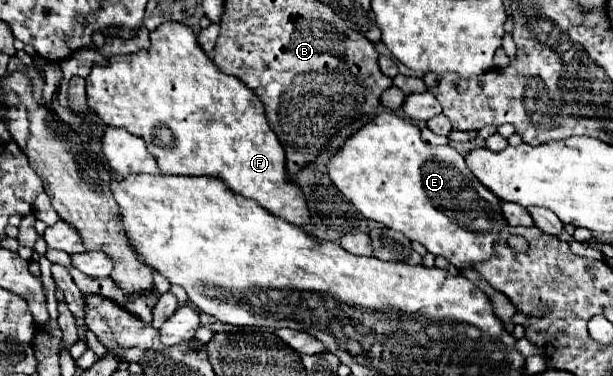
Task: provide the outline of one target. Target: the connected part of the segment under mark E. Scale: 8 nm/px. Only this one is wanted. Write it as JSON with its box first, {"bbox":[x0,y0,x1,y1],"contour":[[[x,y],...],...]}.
{"bbox":[327,111,509,271],"contour":[[[391,111],[379,113],[371,123],[355,133],[327,163],[327,171],[333,185],[355,205],[355,209],[365,219],[373,219],[393,231],[399,231],[409,241],[419,241],[427,247],[429,253],[443,255],[461,271],[475,263],[491,259],[495,245],[499,243],[499,233],[509,227],[501,211],[501,199],[483,187],[471,175],[471,171],[467,171],[461,153],[449,145],[427,147],[421,141],[419,127],[397,117]]]}

